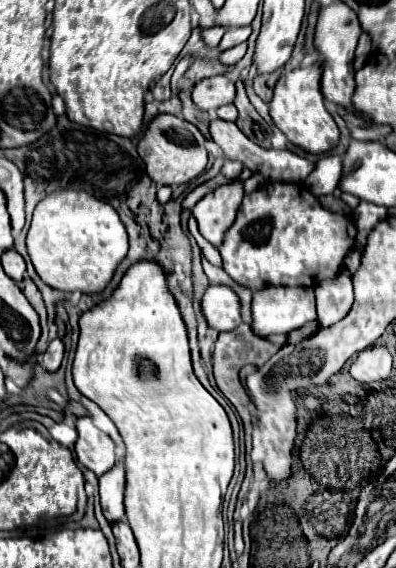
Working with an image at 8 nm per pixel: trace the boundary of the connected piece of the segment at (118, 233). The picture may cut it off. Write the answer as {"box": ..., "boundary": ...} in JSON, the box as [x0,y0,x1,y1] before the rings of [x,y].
{"box":[28,190,128,294],"boundary":[[[58,190],[38,202],[28,230],[28,254],[42,278],[54,290],[98,294],[112,280],[128,252],[128,234],[118,212],[82,190]]]}

